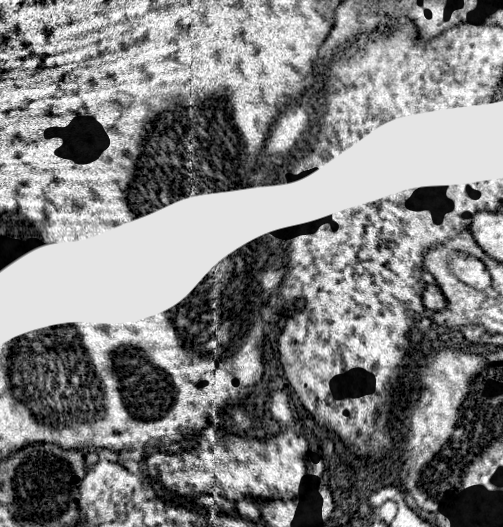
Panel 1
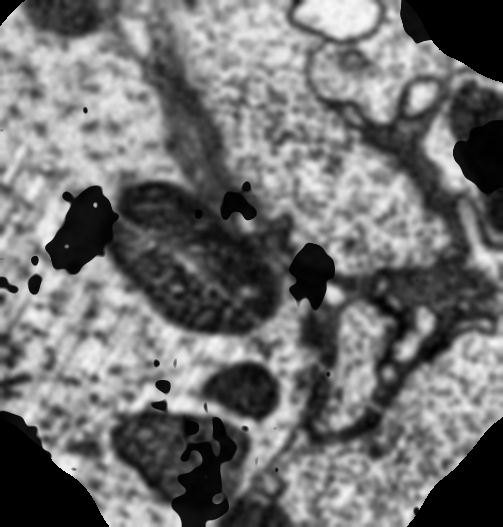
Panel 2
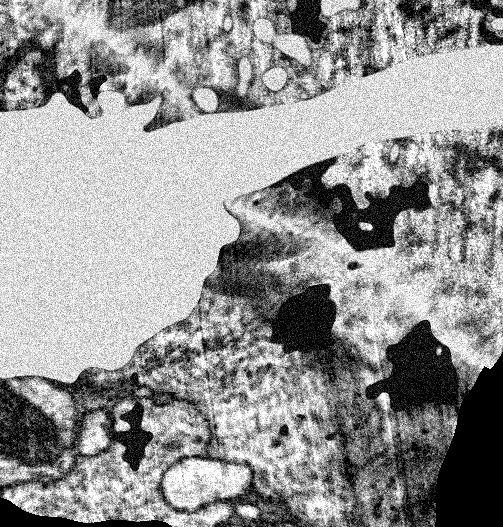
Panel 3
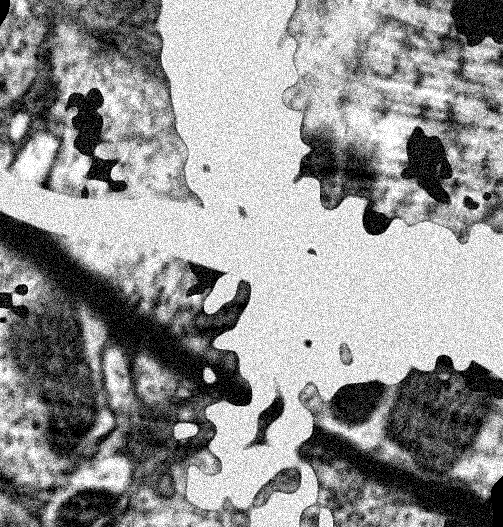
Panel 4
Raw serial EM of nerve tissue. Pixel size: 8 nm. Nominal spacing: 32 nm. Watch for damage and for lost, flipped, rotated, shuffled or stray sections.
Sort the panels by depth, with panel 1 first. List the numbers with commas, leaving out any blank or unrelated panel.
1, 2, 3, 4

